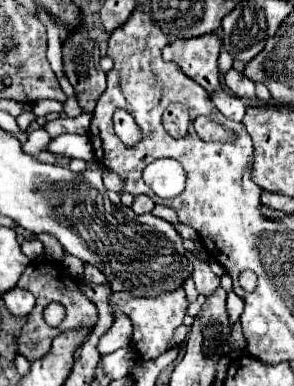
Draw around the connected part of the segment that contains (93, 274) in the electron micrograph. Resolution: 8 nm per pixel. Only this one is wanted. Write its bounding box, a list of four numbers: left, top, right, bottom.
[84,264,106,284]

